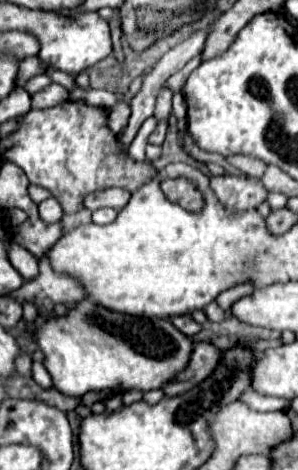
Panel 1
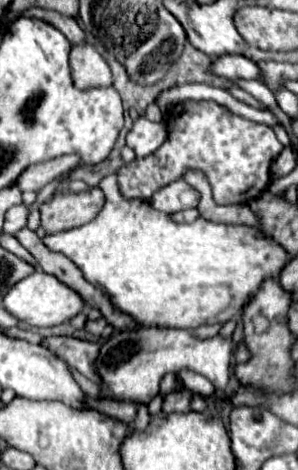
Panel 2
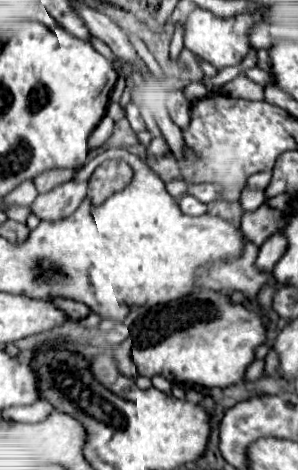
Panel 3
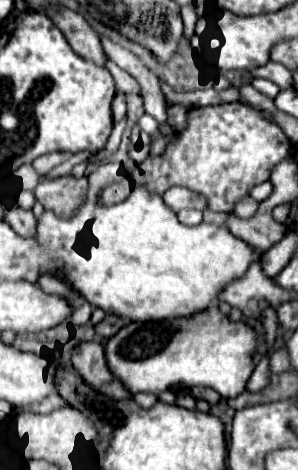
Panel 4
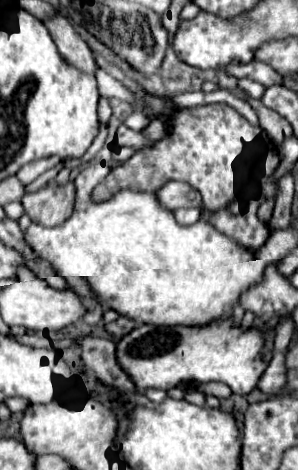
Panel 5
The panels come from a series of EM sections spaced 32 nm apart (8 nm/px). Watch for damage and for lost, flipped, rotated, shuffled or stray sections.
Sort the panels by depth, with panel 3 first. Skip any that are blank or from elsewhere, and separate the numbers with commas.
3, 1, 4, 5, 2

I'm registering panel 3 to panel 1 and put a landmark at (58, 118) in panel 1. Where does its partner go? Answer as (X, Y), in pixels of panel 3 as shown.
(239, 109)

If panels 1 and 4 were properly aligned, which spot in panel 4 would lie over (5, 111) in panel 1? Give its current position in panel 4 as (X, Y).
(296, 112)

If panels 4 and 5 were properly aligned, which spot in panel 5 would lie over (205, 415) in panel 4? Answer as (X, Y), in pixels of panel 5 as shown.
(215, 411)

